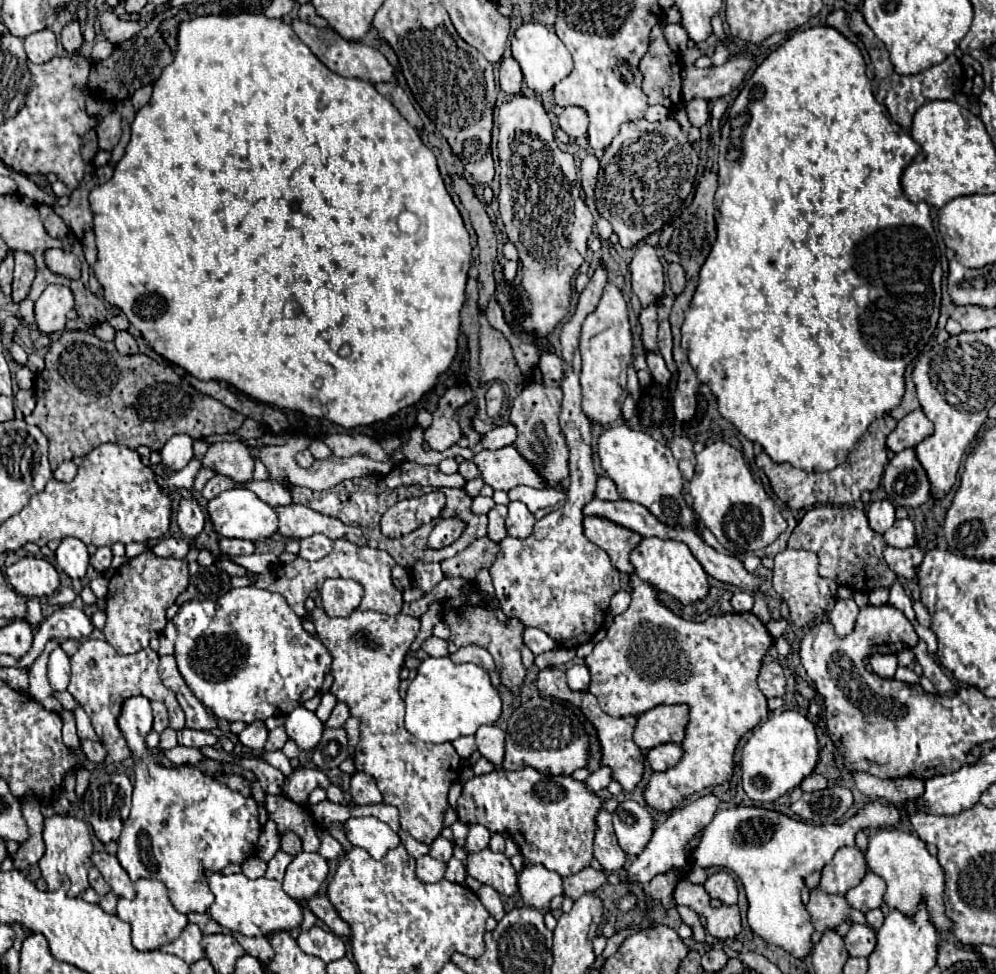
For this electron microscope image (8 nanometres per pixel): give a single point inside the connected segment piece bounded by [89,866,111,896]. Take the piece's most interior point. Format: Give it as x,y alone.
96,880

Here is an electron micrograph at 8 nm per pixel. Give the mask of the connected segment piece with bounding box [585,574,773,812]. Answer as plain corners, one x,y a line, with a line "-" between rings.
635,574
631,576
631,586
633,592
629,608
615,616
605,640
595,644
595,650
585,658
591,670
589,692
597,696
601,708
609,716
637,716
659,704
689,704
691,720
683,740
683,758
675,768
653,774
645,790
645,800
655,810
669,812
677,808
683,798
729,780
735,766
733,754
737,742
743,738
743,734
767,718
767,698
757,688
757,674
763,656
773,644
773,637
767,632
765,624
759,622
759,618
755,618
751,612
709,615
703,622
689,622
661,606
657,592
649,584
641,582

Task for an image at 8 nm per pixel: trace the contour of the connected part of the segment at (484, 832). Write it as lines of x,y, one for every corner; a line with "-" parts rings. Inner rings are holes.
481,824
469,826
469,834
467,834
467,840
465,840
465,850
469,854
473,854
473,852
479,852
479,850
487,848
489,846
489,836
491,836
491,832
485,826
481,826

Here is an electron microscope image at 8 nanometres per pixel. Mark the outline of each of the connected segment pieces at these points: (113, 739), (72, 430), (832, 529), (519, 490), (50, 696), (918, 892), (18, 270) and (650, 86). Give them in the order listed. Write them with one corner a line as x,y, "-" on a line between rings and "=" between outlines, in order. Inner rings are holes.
85,640
79,644
79,650
71,656
71,682
69,682
69,692
75,696
75,700
81,704
81,708
89,714
91,724
95,732
103,738
105,750
107,750
107,760
105,764
111,762
123,762
125,758
131,756
131,750
117,728
117,716
121,712
121,704
129,696
147,696
149,700
159,700
163,702
169,711
169,727
179,731
185,726
185,714
173,694
173,690
165,688
159,672
159,656
151,648
143,648
135,654
119,654
107,640
=
83,330
65,332
49,346
49,352
45,354
45,370
35,378
35,398
35,410
25,417
25,421
39,426
39,430
49,438
49,462
53,470
61,462
69,462
75,456
85,456
105,442
123,444
131,450
137,450
139,446
161,450
163,444
175,434
187,434
191,438
227,434
237,430
245,420
243,414
195,390
175,368
157,364
145,354
121,356
113,342
103,342
=
817,506
809,510
791,532
787,548
811,550
819,556
819,574
847,586
853,592
871,592
875,588
891,588
897,574
883,560
887,542
869,528
867,516
855,506
=
515,486
507,492
509,500
521,500
527,504
527,508
531,512
535,512
537,508
553,508
557,506
559,502
563,502
567,496
565,490
553,490
553,488
543,488
543,490
537,490
537,488
529,488
529,486
=
49,640
47,646
45,646
45,652
41,654
41,658
31,666
31,672
29,672
29,694
41,702
47,710
51,712
61,712
61,704
59,700
55,698
55,690
49,686
49,680
47,680
47,656
49,652
57,648
57,640
=
881,828
869,836
869,850
865,858
867,866
875,874
879,874
887,884
883,900
889,908
895,908
903,912
907,918
913,918
917,906
923,900
933,926
943,934
951,934
955,924
945,914
945,870
939,866
939,860
927,852
925,842
921,838
895,828
=
13,252
15,258
15,276
13,276
13,302
21,302
27,298
31,282
35,278
35,262
25,252
=
661,26
651,30
651,46
639,64
643,72
643,92
649,104
663,104
675,110
681,102
681,70
679,56
669,48

